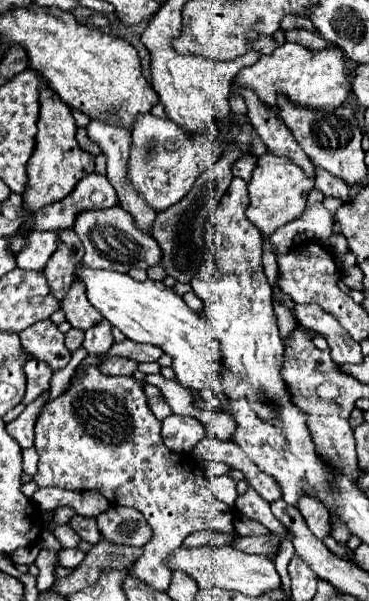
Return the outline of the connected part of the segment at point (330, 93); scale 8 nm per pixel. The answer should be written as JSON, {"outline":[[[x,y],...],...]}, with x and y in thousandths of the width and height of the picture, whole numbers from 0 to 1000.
{"outline":[[[770,72],[759,75],[737,92],[705,95],[688,108],[661,111],[640,131],[634,131],[634,148],[645,141],[667,141],[672,148],[688,148],[732,181],[748,181],[748,161],[753,155],[775,155],[786,168],[808,175],[840,175],[840,178],[894,178],[911,181],[921,178],[954,155],[954,141],[943,135],[943,125],[954,121],[938,108],[938,92],[927,82],[894,75],[873,85],[840,85],[808,72]]]}

